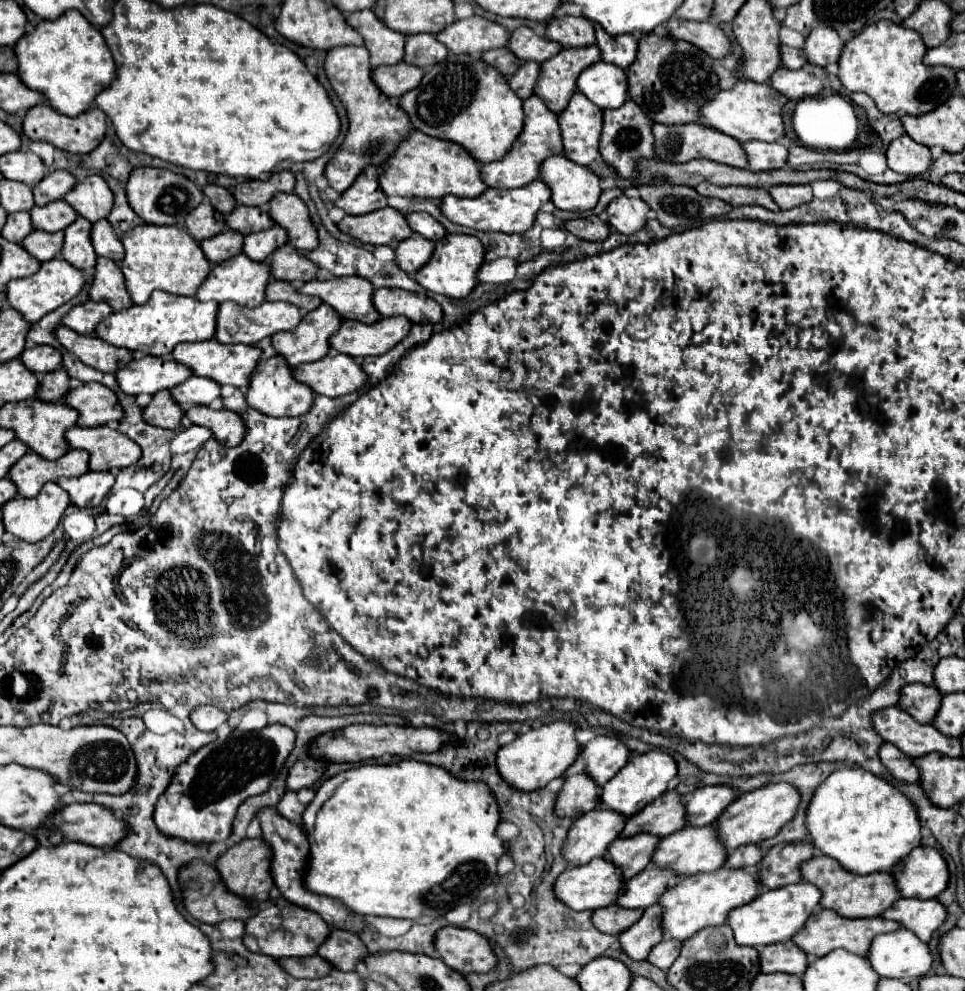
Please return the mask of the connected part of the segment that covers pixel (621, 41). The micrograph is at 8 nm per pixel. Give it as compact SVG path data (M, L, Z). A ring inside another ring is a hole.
M593 25L593 27L595 27L595 39L597 39L595 45L599 45L599 51L601 51L601 61L627 69L635 61L639 41L633 35L611 37L605 29L601 29L601 25Z

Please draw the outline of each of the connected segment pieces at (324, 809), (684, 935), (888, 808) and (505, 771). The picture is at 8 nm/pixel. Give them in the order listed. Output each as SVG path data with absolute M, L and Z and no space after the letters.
M401 759L395 765L361 765L353 767L349 771L343 771L335 775L333 779L327 779L317 789L315 799L307 805L303 813L303 827L307 831L309 843L311 843L311 857L309 857L309 873L305 877L305 887L313 893L337 897L341 899L353 913L368 916L386 916L394 918L411 919L437 919L443 917L447 911L461 903L473 903L479 895L479 891L487 885L491 885L497 877L497 861L503 853L507 853L507 845L503 847L503 839L497 837L497 825L501 823L499 817L499 805L495 805L495 797L487 793L485 785L475 785L475 781L459 781L457 777L451 777L443 767L421 763L415 759Z
M721 867L719 871L711 873L699 873L695 877L683 877L673 889L667 889L659 903L663 905L663 931L667 937L685 941L691 935L695 935L699 929L705 927L717 927L727 923L727 917L733 909L753 901L761 893L759 881L755 881L755 875L747 873L745 869L729 869Z
M843 767L835 773L831 773L817 787L817 791L811 799L811 805L807 809L807 829L809 829L809 835L815 843L815 847L821 853L837 859L845 869L849 869L857 875L881 871L875 867L889 867L887 871L893 871L895 865L901 859L905 859L921 843L921 821L919 821L917 807L911 803L911 799L905 797L889 781L885 781L865 769L855 769L855 767Z
M551 721L537 729L519 735L513 743L503 745L497 753L497 769L501 777L519 791L535 791L545 787L551 779L561 777L579 757L579 743L575 733L579 731L573 721Z

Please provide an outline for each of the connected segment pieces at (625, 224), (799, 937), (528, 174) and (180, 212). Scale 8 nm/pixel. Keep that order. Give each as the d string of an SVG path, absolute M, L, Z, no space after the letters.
M621 195L621 197L613 199L607 205L605 213L607 213L609 227L613 227L617 233L631 235L631 233L645 227L649 205L645 201L641 201L641 199Z
M817 909L807 925L807 929L799 931L793 941L811 957L823 957L827 953L831 953L833 949L847 949L855 955L861 955L865 957L869 953L869 947L871 947L871 941L873 937L881 935L881 933L889 933L889 931L897 931L901 929L897 921L887 921L883 917L869 917L869 919L847 919L847 917L841 917L837 911L833 909Z
M531 95L529 99L523 101L523 115L525 115L523 131L519 133L519 137L515 139L511 149L503 155L503 159L481 165L481 177L483 177L483 183L487 187L495 187L495 189L523 187L523 185L527 185L527 183L531 183L531 181L535 181L539 177L539 165L547 157L559 155L563 151L557 115L551 113L537 95Z
M135 169L127 181L125 187L127 201L131 209L151 225L177 225L183 227L185 217L203 201L203 193L197 189L197 185L177 173L171 173L167 169Z

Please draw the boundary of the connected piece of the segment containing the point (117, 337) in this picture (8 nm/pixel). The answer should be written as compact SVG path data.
M155 291L147 303L143 305L131 305L129 309L111 313L105 317L97 327L95 327L95 337L115 345L115 347L125 347L129 351L145 351L147 355L163 357L169 355L171 351L161 351L159 345L169 345L171 349L183 341L203 341L203 339L213 339L215 333L215 313L217 313L217 303L201 303L191 297L175 297L163 291Z

